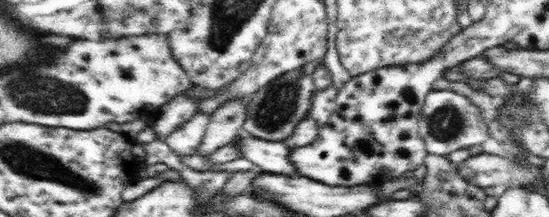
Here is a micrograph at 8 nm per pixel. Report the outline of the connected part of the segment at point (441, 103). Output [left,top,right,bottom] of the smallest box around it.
[418,89,491,157]

